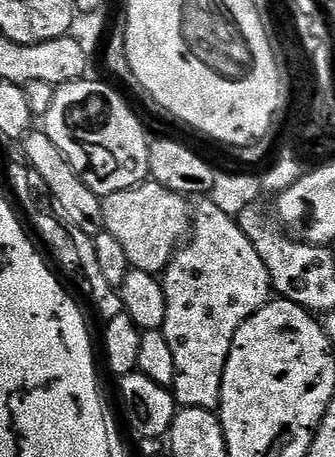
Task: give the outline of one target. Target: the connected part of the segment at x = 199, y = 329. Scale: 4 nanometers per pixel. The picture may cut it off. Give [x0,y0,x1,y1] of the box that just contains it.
[161,198,273,409]

